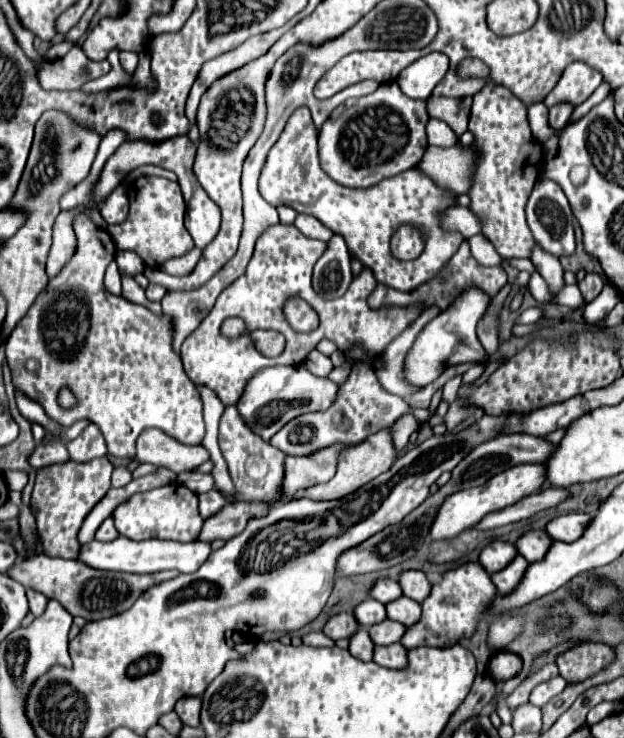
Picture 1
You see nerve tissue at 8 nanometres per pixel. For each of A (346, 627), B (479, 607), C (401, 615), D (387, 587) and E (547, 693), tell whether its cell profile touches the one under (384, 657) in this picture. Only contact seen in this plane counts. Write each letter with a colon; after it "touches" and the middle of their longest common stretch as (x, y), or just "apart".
A: apart
B: touches (403, 645)
C: apart
D: apart
E: apart

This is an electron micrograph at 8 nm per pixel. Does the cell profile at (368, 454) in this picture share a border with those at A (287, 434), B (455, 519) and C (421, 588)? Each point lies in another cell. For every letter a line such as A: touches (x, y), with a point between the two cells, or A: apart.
A: touches (368, 436)
B: apart
C: apart

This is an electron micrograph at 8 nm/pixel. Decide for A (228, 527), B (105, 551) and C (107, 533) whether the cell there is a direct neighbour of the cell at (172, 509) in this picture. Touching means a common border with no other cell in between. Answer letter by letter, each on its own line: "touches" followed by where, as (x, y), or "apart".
A: touches (200, 529)
B: touches (157, 538)
C: touches (114, 526)

